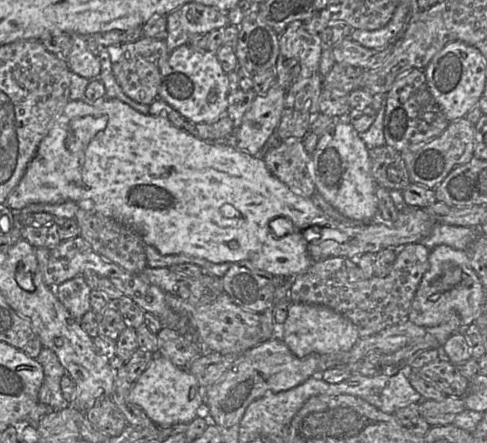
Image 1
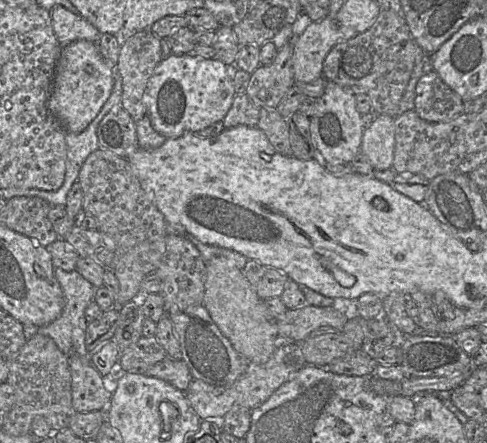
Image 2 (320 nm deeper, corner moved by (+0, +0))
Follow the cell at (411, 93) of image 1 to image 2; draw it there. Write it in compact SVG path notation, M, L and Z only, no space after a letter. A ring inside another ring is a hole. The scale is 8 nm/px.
M435 71L418 80L414 104L414 111L428 122L447 122L464 113L462 98Z

